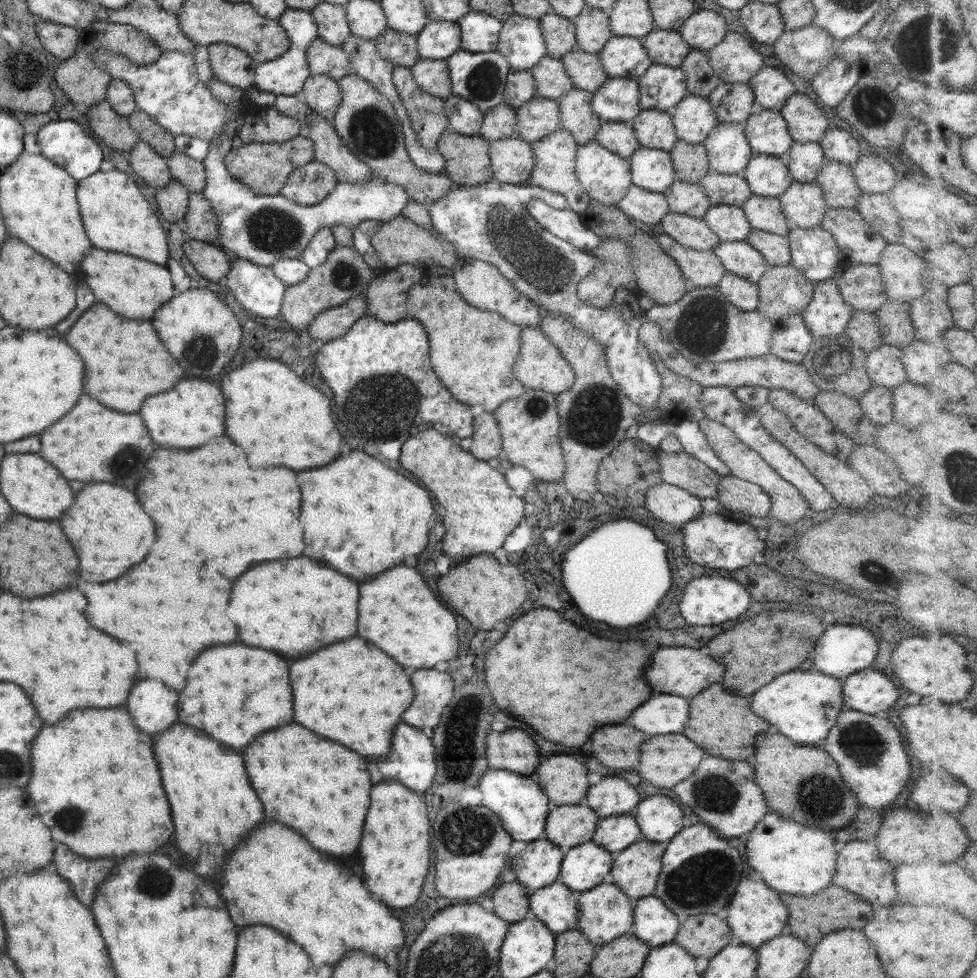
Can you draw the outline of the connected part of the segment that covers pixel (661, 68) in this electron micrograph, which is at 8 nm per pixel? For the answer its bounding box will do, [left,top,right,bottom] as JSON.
[637,64,687,113]

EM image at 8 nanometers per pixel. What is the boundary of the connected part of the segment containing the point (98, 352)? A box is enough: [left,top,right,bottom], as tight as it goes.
[65,302,183,412]

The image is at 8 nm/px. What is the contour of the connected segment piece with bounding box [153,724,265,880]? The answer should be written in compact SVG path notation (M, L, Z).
M173 724L167 732L153 734L153 750L171 806L175 846L195 862L193 874L213 880L215 874L221 872L223 856L229 854L253 826L257 828L265 820L261 802L249 786L243 762L233 750L183 724Z

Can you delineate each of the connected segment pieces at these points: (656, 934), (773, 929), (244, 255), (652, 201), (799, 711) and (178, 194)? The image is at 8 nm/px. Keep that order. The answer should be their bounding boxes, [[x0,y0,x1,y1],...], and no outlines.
[[630,896,677,948],[722,880,787,948],[201,113,409,267],[616,184,668,231],[751,672,844,746],[156,180,188,224]]

